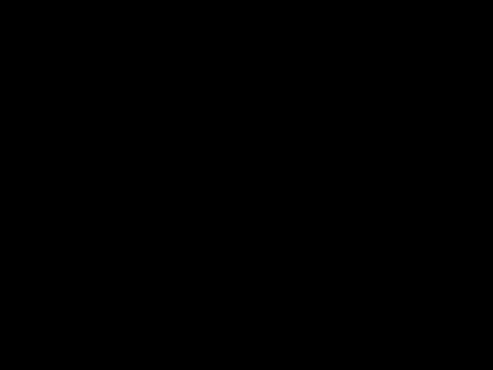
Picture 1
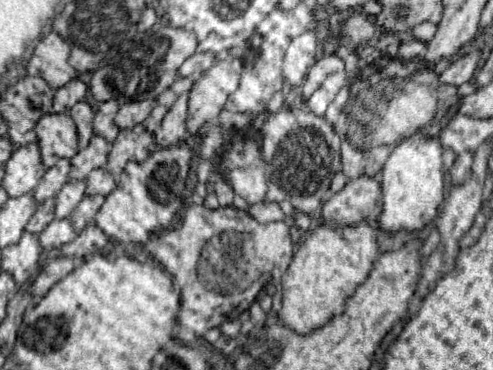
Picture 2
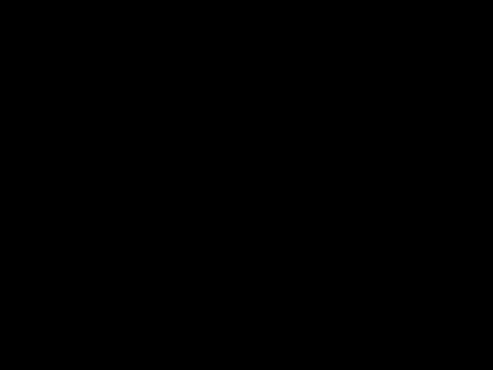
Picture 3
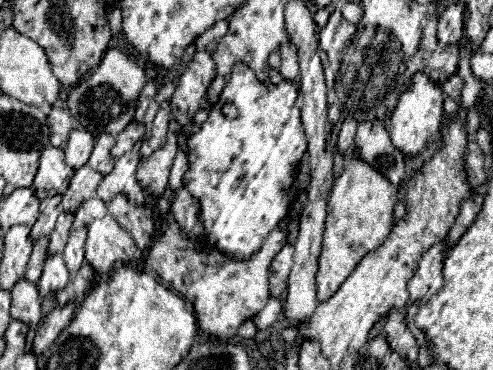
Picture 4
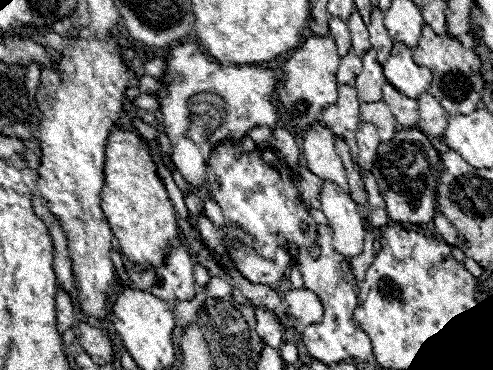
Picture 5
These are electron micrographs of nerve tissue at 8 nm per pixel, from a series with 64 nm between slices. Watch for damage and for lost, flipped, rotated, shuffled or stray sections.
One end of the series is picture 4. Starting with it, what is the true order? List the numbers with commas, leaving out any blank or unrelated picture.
4, 5, 2

